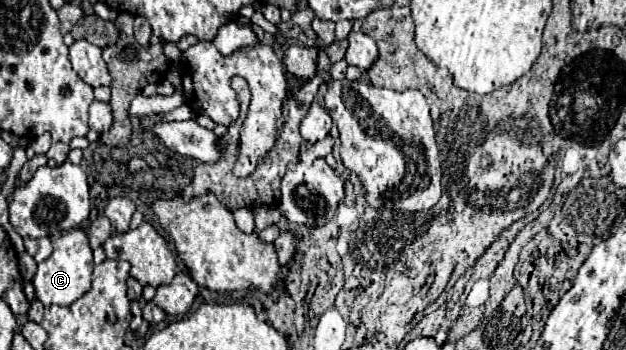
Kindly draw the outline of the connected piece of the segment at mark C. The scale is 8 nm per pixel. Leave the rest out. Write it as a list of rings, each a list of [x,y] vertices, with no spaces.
[[[73,228],[69,232],[65,232],[61,238],[57,238],[53,242],[53,254],[37,264],[37,272],[33,276],[33,286],[35,286],[35,296],[43,302],[39,302],[37,298],[31,300],[31,310],[29,310],[29,320],[33,322],[41,322],[43,320],[43,306],[65,306],[65,304],[73,304],[73,300],[81,298],[89,288],[91,288],[91,274],[93,274],[93,252],[89,246],[89,238],[83,230]]]

